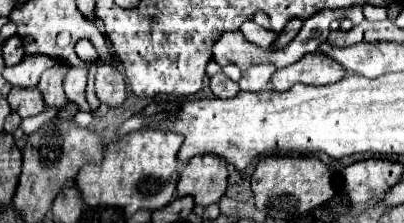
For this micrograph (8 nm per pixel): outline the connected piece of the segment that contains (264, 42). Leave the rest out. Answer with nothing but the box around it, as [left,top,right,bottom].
[241,21,277,47]

